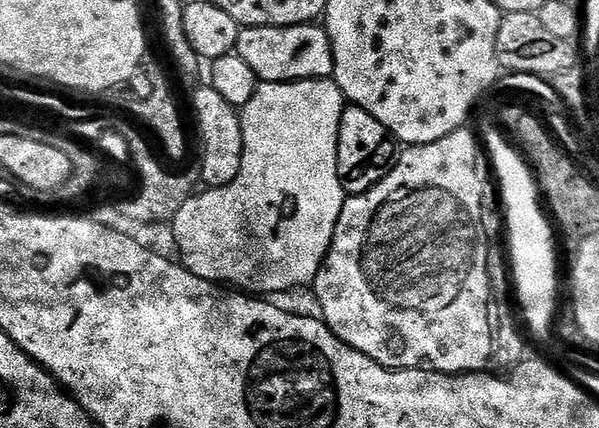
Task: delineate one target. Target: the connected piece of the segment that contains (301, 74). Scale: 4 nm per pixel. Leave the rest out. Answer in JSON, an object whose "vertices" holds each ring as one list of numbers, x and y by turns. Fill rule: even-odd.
{"vertices":[[315,22,299,23,289,27,241,27,238,33,235,54,240,55,242,61,246,61,246,65,250,65,250,69,254,69,256,78,260,83,301,83,303,79,332,79,332,70,335,65,334,49,328,32,324,30,323,26,317,25]]}

